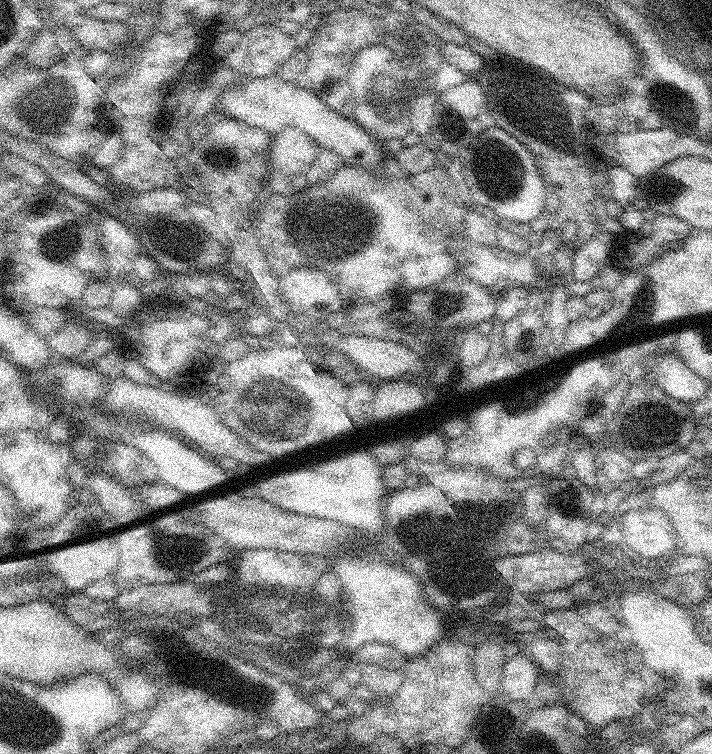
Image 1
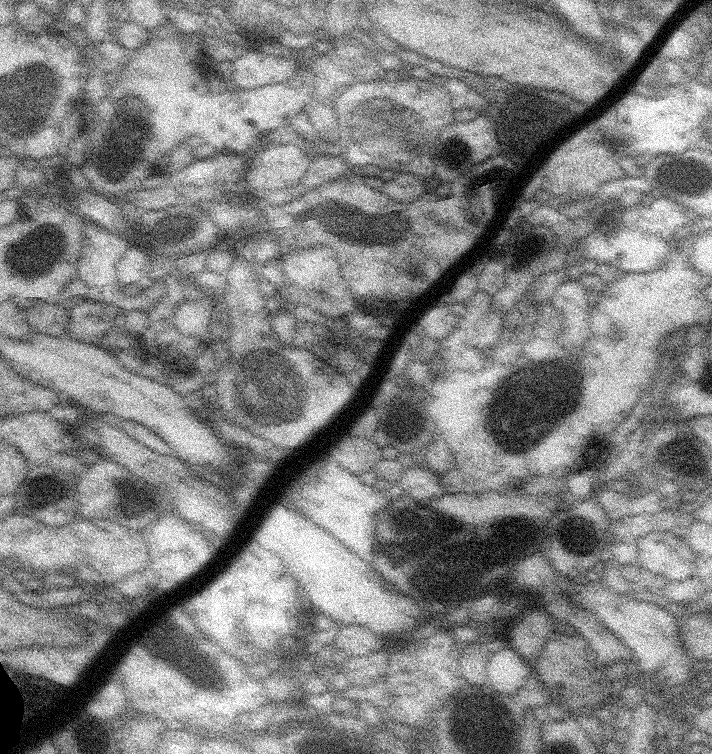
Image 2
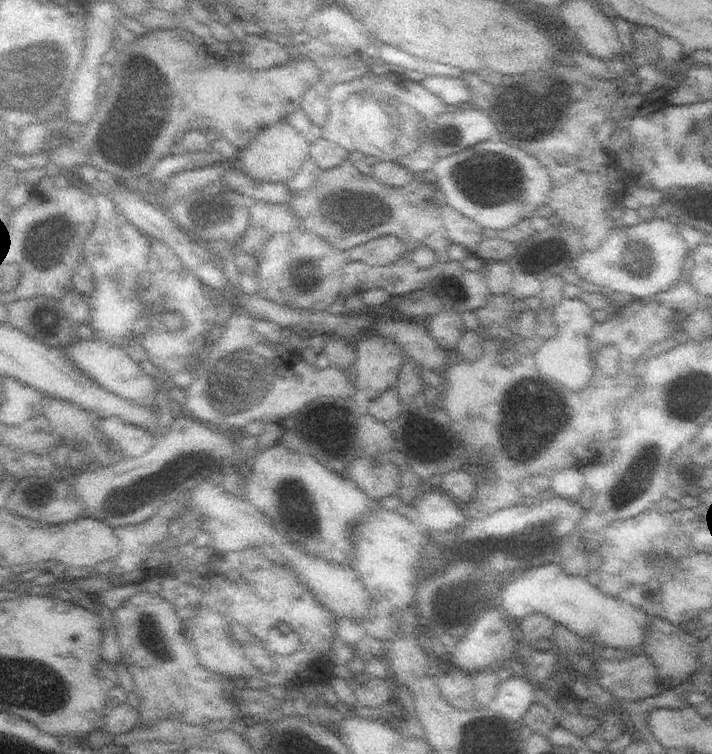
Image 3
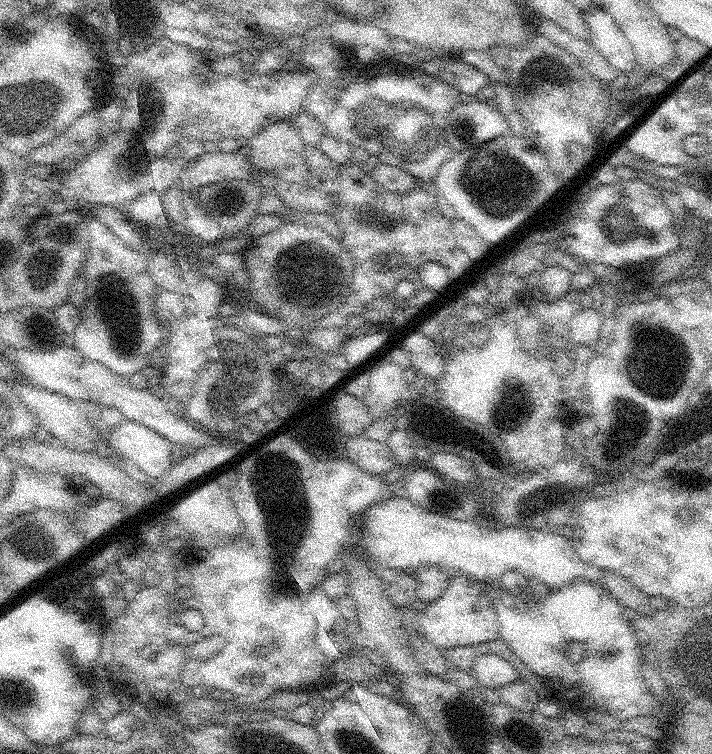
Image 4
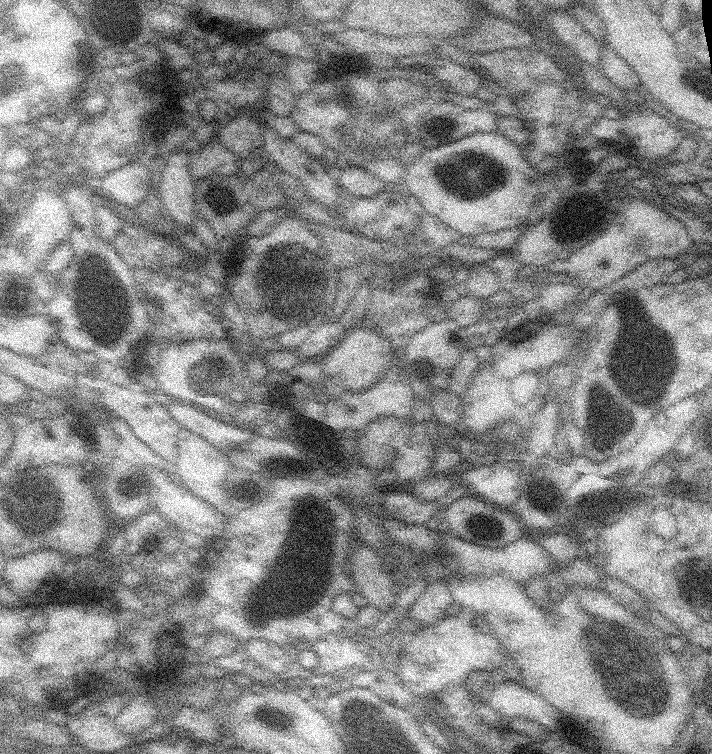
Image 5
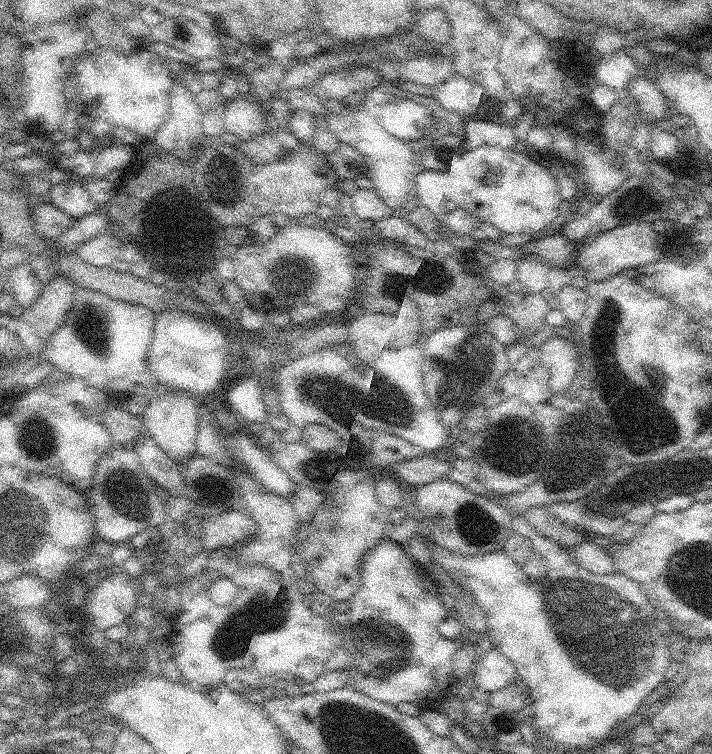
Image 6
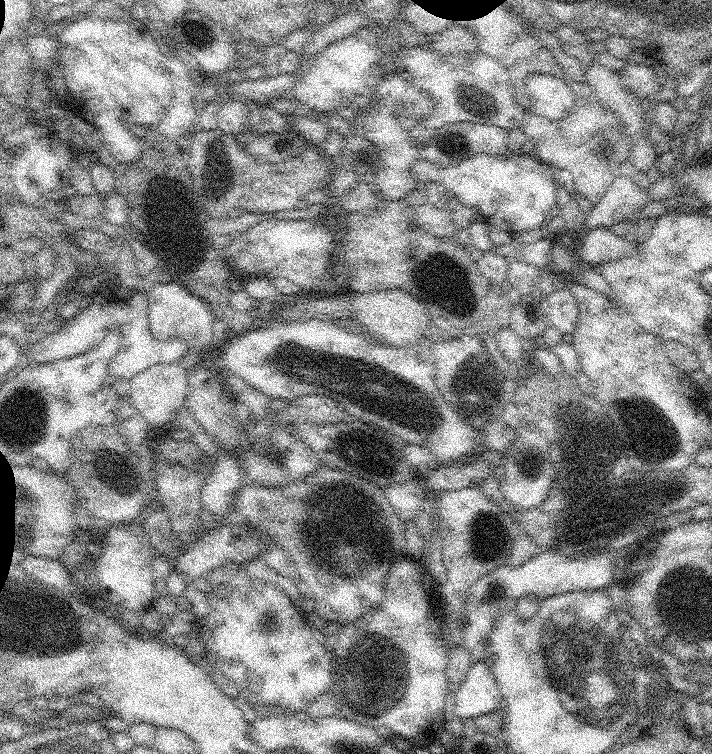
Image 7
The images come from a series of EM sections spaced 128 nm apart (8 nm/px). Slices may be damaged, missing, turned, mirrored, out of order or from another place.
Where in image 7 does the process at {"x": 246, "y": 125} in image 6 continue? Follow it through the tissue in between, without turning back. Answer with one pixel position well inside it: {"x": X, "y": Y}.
{"x": 234, "y": 119}

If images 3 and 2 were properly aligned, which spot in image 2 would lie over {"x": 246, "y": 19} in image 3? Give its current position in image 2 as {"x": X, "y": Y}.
{"x": 242, "y": 38}

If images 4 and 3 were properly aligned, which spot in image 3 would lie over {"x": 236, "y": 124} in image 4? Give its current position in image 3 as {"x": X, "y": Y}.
{"x": 234, "y": 121}

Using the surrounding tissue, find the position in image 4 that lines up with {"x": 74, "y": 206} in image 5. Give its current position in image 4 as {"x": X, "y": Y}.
{"x": 92, "y": 229}

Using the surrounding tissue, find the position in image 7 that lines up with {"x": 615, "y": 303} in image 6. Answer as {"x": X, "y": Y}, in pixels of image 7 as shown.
{"x": 597, "y": 312}

